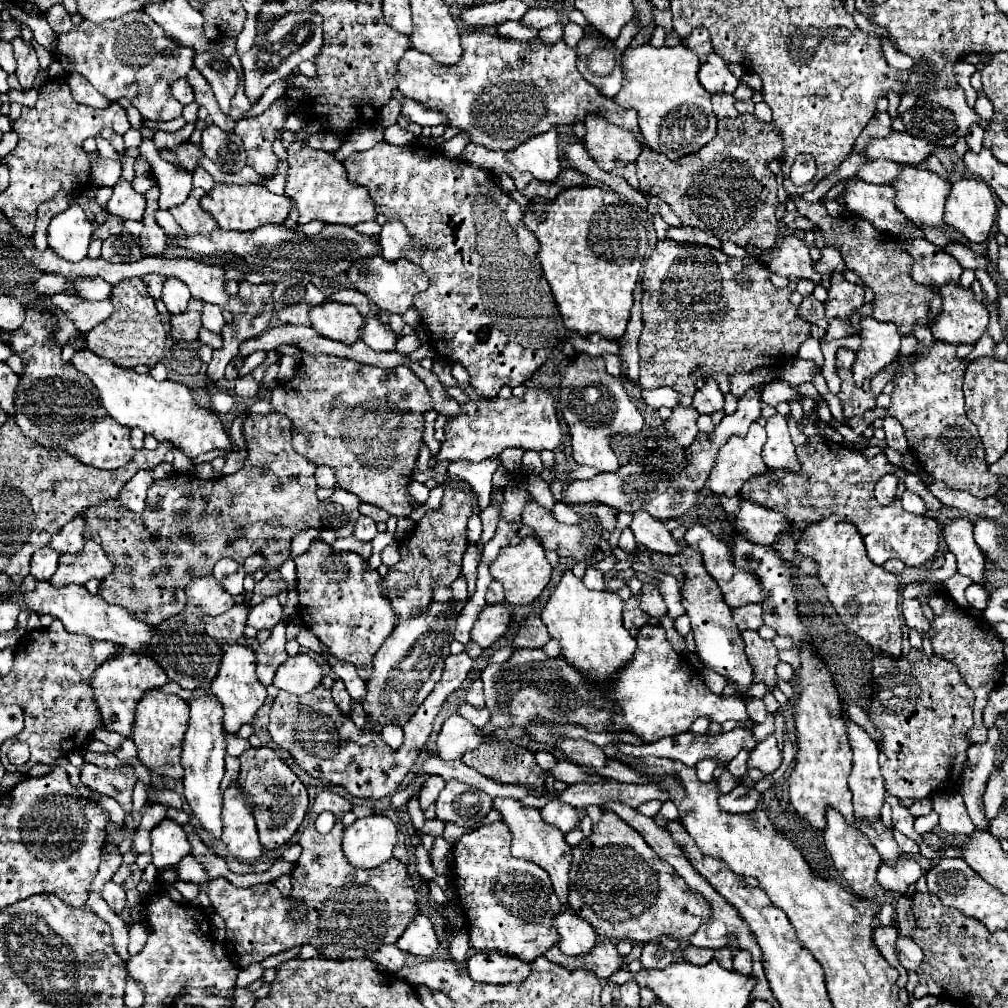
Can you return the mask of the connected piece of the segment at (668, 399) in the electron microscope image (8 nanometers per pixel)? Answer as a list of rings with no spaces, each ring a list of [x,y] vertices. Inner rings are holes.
[[[656,388],[656,390],[642,390],[642,398],[652,406],[652,408],[674,408],[676,404],[680,404],[680,392],[672,390],[672,388]]]

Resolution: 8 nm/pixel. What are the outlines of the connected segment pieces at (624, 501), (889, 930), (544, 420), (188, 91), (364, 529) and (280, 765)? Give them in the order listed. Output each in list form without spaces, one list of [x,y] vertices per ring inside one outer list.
[[[750,388],[738,400],[738,410],[734,414],[724,416],[724,420],[710,434],[698,434],[696,442],[688,450],[686,468],[672,482],[668,478],[660,478],[660,472],[650,472],[650,470],[646,470],[646,468],[642,468],[638,464],[626,464],[614,474],[596,474],[590,480],[570,482],[564,488],[560,502],[570,506],[570,508],[574,508],[574,506],[598,500],[598,502],[604,502],[604,504],[608,504],[612,508],[618,508],[620,512],[634,514],[638,510],[644,510],[644,512],[652,514],[658,520],[680,518],[696,504],[696,492],[704,488],[704,482],[708,480],[708,474],[710,474],[710,470],[714,466],[718,450],[726,444],[726,440],[730,436],[746,434],[746,430],[750,428],[750,424],[754,420],[758,420],[758,416],[760,416],[760,392],[756,388]]]
[[[878,926],[878,928],[874,930],[874,944],[876,944],[878,950],[882,952],[882,956],[890,962],[890,966],[894,966],[894,968],[900,972],[898,986],[904,988],[904,986],[906,986],[906,980],[908,980],[908,974],[906,974],[906,970],[902,968],[902,964],[900,964],[900,960],[898,960],[896,940],[898,940],[898,928],[896,928],[896,926]]]
[[[528,388],[524,396],[516,398],[492,398],[492,400],[470,400],[468,404],[462,404],[462,414],[456,418],[450,418],[446,424],[446,440],[440,444],[438,454],[434,456],[436,464],[440,462],[458,462],[458,460],[470,460],[480,462],[492,456],[498,456],[504,448],[520,446],[524,450],[550,450],[556,452],[556,448],[562,444],[564,434],[560,428],[560,420],[556,414],[554,396],[548,390],[542,388]]]
[[[182,78],[182,80],[178,80],[178,82],[174,82],[174,86],[172,86],[172,96],[180,102],[180,104],[190,104],[192,100],[194,100],[194,94],[192,94],[192,86],[186,82],[186,78]]]
[[[360,516],[358,522],[356,522],[356,528],[354,528],[354,536],[362,542],[370,542],[374,536],[376,536],[376,522],[368,516]]]
[[[250,748],[240,756],[240,762],[242,772],[238,776],[238,782],[244,788],[244,792],[252,796],[252,802],[256,806],[254,818],[260,832],[260,844],[264,846],[264,850],[278,848],[294,836],[294,832],[304,820],[304,814],[308,810],[306,788],[300,782],[300,778],[288,768],[288,764],[276,756],[272,748]]]

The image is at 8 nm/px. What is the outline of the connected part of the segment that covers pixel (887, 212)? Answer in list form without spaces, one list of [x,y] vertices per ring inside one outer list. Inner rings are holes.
[[[852,180],[846,186],[844,194],[846,208],[874,224],[878,230],[904,240],[916,240],[924,236],[922,230],[918,226],[912,226],[912,222],[894,206],[894,186],[874,186],[862,180]]]

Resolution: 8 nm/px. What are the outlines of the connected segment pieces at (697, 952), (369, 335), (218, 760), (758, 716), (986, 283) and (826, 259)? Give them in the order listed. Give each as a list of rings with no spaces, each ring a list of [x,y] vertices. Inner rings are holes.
[[[686,946],[682,950],[684,954],[684,960],[690,962],[690,964],[706,964],[714,958],[714,950],[706,950],[706,948],[698,948],[698,946]]]
[[[368,318],[366,324],[360,328],[360,338],[372,348],[372,350],[394,350],[396,344],[396,334],[386,328],[380,320],[376,318]]]
[[[214,696],[194,698],[190,704],[190,722],[188,732],[184,736],[182,748],[182,766],[184,766],[184,798],[200,822],[200,828],[206,830],[216,840],[222,838],[222,790],[220,782],[224,776],[224,744],[223,710],[218,708],[218,700]]]
[[[752,698],[746,706],[748,706],[748,714],[750,714],[752,722],[756,722],[756,724],[762,724],[768,716],[772,716],[772,714],[766,710],[766,706],[764,706],[764,702],[762,702],[760,698]]]
[[[976,270],[976,278],[982,282],[982,290],[984,290],[984,294],[988,296],[988,300],[990,300],[990,302],[996,302],[998,290],[996,290],[996,284],[992,282],[992,278],[988,276],[988,272],[984,272],[984,270]]]
[[[824,248],[822,252],[822,260],[818,260],[816,262],[816,266],[818,266],[818,272],[822,274],[822,286],[824,288],[828,288],[830,286],[830,276],[838,270],[838,272],[844,272],[846,268],[844,268],[844,264],[840,264],[840,260],[836,260],[840,254],[832,254],[830,250],[836,250],[836,248]],[[840,264],[840,266],[838,266]]]

